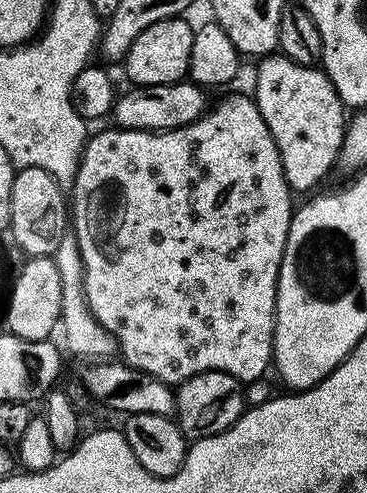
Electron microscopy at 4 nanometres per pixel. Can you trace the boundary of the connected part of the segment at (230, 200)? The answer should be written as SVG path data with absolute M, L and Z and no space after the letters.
M233 93L216 105L217 102L199 120L182 129L148 133L142 129L108 127L94 137L92 134L85 142L71 186L71 232L79 243L85 268L85 294L95 319L113 336L126 365L174 387L212 369L230 373L242 383L260 381L266 376L265 372L270 371L273 360L277 276L295 210L294 194L285 178L279 147L275 147L275 139L267 123L263 123L263 115L259 115L256 100Z

